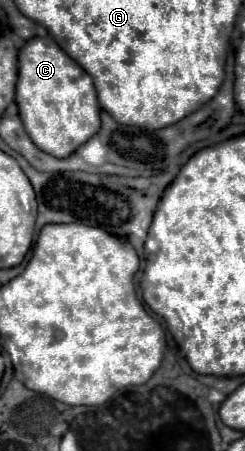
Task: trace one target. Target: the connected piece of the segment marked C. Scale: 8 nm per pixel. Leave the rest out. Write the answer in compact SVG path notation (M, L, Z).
M50 36L32 38L22 46L18 56L16 104L32 142L56 158L70 156L100 130L100 106L92 78Z

